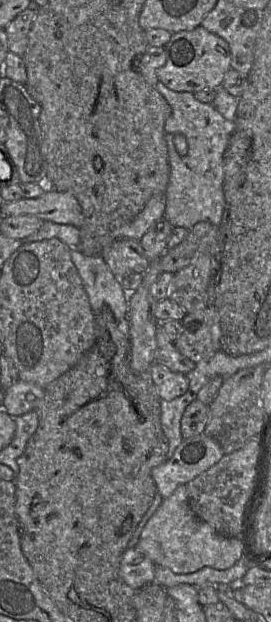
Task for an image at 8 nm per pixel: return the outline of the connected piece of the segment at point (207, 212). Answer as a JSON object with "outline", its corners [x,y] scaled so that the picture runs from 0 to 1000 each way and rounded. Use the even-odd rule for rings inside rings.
{"outline":[[[583,130],[572,141],[635,174],[613,193],[609,211],[627,264],[627,291],[616,301],[605,350],[642,365],[701,368],[734,357],[808,363],[830,336],[827,249],[867,211],[867,196],[830,191],[779,166],[723,159],[708,148],[649,148]],[[646,215],[675,215],[694,244],[668,251],[638,228]]]}

